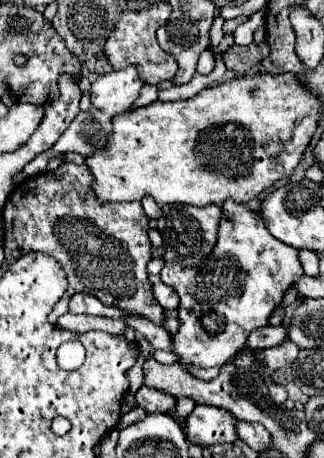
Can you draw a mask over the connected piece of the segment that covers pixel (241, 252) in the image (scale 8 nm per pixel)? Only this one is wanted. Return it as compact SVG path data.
M226 201L222 205L218 243L208 259L200 267L166 263L160 273L160 279L180 297L180 329L172 337L176 363L186 371L228 363L244 347L252 329L268 325L268 317L280 305L284 291L300 275L304 275L304 269L298 261L298 249L274 239L264 227L260 213Z

